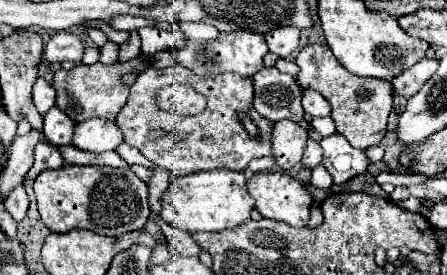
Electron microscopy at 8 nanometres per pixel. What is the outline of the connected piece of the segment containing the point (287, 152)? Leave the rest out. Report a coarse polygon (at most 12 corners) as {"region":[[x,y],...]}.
{"region":[[292,120],[272,124],[278,170],[294,168],[308,132]]}

